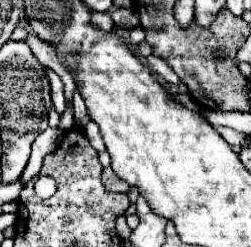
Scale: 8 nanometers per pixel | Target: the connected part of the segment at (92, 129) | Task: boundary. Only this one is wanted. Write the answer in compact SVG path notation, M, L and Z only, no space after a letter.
M90 121L90 123L84 127L84 133L86 133L90 145L92 145L98 153L102 153L102 151L104 151L104 143L102 143L102 135L100 135L98 127L94 125L94 121Z

